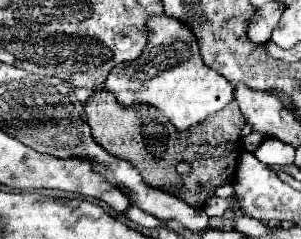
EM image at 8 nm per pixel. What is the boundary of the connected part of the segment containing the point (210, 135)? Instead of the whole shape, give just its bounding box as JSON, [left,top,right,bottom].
[87,90,245,210]

